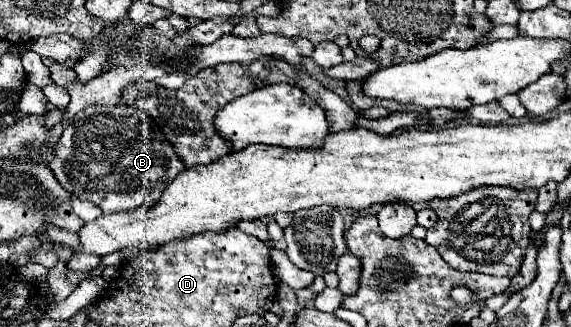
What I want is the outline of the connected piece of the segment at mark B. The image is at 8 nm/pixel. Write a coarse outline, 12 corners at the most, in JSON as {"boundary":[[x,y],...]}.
{"boundary":[[138,107],[74,115],[48,167],[104,213],[186,169]]}

